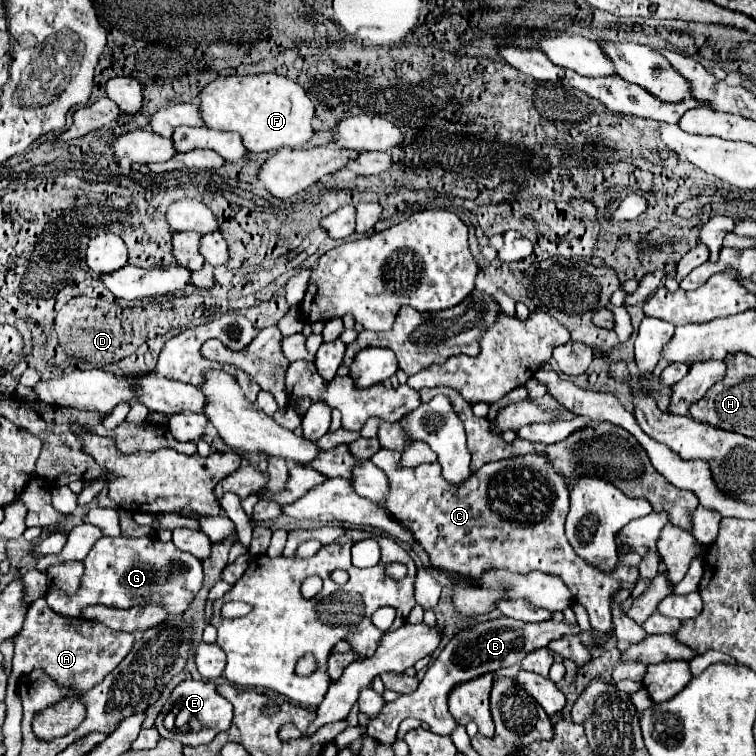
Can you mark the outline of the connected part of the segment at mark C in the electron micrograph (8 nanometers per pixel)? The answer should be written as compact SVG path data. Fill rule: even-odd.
M384 448L372 456L372 462L378 464L390 478L392 492L384 502L384 508L414 532L414 538L430 554L434 566L472 578L482 578L482 574L492 568L502 568L518 574L530 574L538 570L550 576L560 576L564 584L570 588L574 600L588 610L594 630L606 632L612 628L610 596L614 590L622 586L622 582L636 582L638 568L618 564L618 568L612 574L602 574L600 570L596 572L596 568L584 562L578 554L574 554L574 548L564 536L564 516L568 514L568 484L566 480L562 480L560 474L556 474L548 466L544 456L526 454L508 460L488 462L458 486L442 478L442 468L438 466L438 462L420 464L414 468L400 466L400 452ZM520 514L542 514L542 518L538 522L520 522Z

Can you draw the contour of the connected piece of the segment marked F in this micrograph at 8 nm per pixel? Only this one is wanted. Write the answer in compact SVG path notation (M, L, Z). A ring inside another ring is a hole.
M278 74L218 78L200 94L200 110L208 128L238 132L250 152L276 152L282 146L302 148L314 136L314 104L306 90Z

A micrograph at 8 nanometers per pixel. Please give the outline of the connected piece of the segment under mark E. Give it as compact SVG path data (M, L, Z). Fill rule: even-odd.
M184 680L184 682L180 682L180 684L174 688L170 700L168 700L166 706L164 706L164 714L160 714L158 720L156 720L156 728L160 730L160 736L170 738L170 740L178 740L178 742L188 744L188 746L210 744L210 742L216 738L216 734L228 730L228 728L230 728L230 722L232 722L232 706L230 706L230 702L228 702L226 698L222 698L222 696L216 692L216 688L214 688L212 682L196 682L196 680ZM168 712L174 712L174 730L166 730L166 728L164 728L162 718L164 718L164 714L168 714Z

